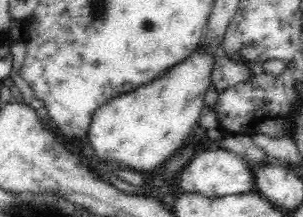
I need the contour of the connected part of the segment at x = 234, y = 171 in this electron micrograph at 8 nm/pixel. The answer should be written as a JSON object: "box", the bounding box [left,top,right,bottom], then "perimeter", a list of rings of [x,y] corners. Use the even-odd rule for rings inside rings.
{"box":[177,148,254,198],"perimeter":[[[222,148],[196,153],[180,170],[177,188],[184,192],[195,192],[208,198],[222,198],[233,194],[244,194],[254,190],[253,167],[242,157]]]}

